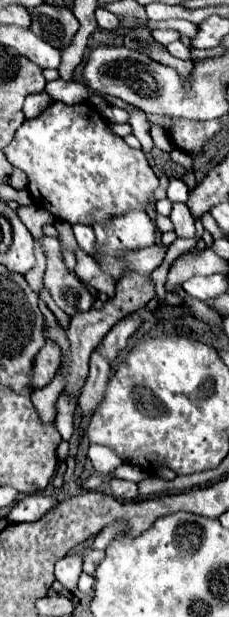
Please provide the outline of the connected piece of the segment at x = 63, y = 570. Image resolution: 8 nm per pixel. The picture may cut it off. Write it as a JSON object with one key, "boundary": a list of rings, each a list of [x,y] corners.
{"boundary":[[[81,550],[75,552],[75,554],[67,554],[65,558],[61,558],[57,564],[55,564],[55,578],[63,584],[63,588],[67,590],[75,590],[77,588],[77,582],[79,582],[79,576],[83,572],[83,566],[81,566]]]}

